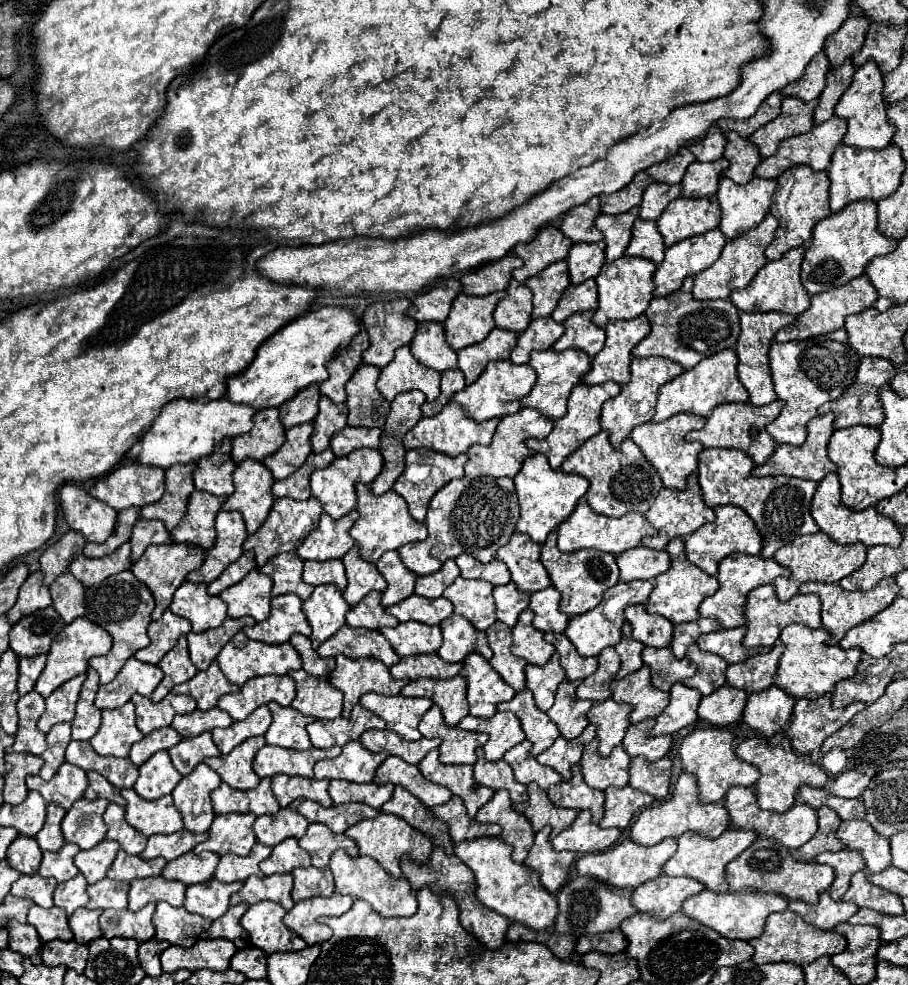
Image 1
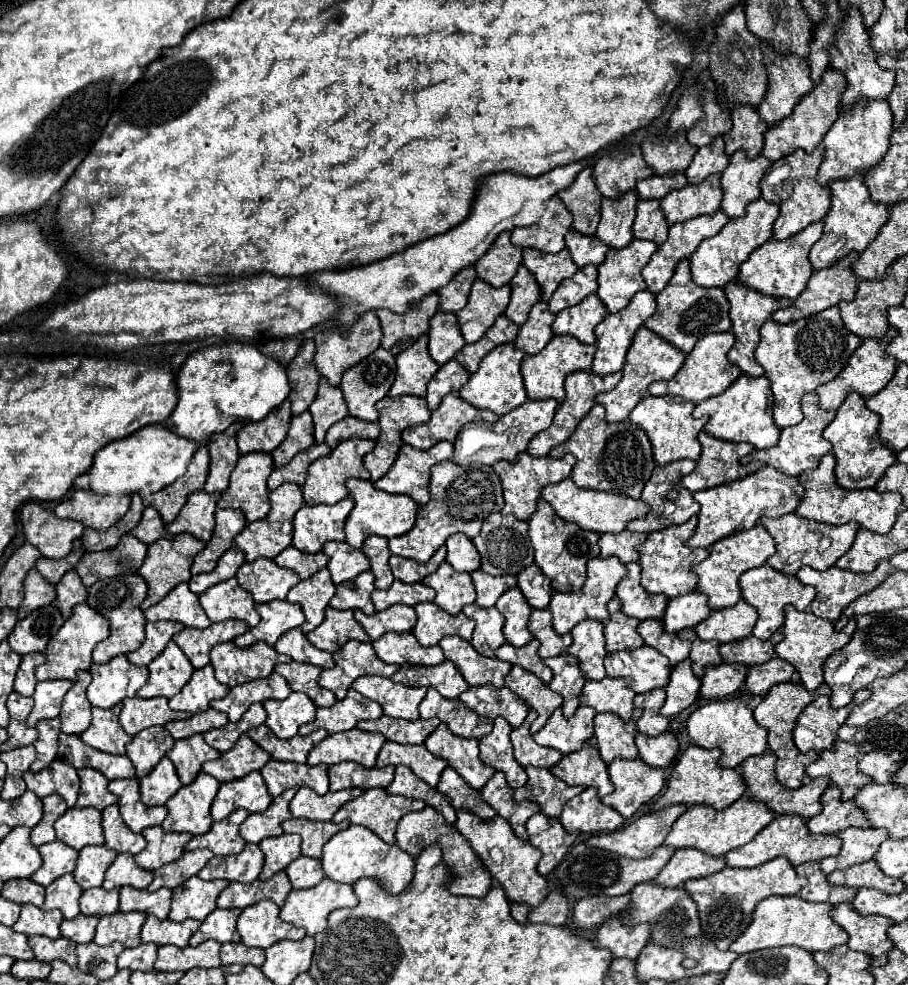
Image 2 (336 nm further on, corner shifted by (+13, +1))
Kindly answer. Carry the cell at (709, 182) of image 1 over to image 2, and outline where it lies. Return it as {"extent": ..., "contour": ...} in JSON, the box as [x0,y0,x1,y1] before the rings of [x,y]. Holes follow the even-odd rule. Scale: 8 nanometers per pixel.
{"extent":[685,138,729,184],"contour":[[[715,138],[713,144],[697,150],[691,166],[685,170],[689,184],[699,184],[711,174],[721,174],[729,164],[729,156],[723,152],[723,138]]]}

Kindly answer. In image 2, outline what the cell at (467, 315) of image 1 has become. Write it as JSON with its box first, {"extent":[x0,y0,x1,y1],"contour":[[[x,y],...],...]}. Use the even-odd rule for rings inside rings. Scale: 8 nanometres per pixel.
{"extent":[455,280,511,344],"contour":[[[483,280],[473,282],[467,306],[455,314],[467,344],[477,342],[503,314],[509,304],[509,290],[511,286],[493,288]]]}

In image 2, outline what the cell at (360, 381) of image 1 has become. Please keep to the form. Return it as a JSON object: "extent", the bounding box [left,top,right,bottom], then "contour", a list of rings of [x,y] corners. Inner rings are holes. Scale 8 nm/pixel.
{"extent":[341,348,395,422],"contour":[[[377,348],[371,356],[351,366],[341,380],[341,390],[351,416],[377,422],[375,404],[387,396],[395,380],[395,356]]]}

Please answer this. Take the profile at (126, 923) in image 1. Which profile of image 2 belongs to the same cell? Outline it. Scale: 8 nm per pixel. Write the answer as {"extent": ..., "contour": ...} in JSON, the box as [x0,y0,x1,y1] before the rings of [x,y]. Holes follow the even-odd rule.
{"extent":[95,912,147,948],"contour":[[[115,912],[109,916],[101,916],[95,932],[95,944],[107,946],[111,942],[121,942],[125,948],[135,948],[141,944],[141,926],[147,914],[143,912]]]}

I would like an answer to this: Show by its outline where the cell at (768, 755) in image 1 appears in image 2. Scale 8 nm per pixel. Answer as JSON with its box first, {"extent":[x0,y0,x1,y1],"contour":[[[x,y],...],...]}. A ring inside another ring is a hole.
{"extent":[753,682,829,790],"contour":[[[787,682],[787,684],[775,686],[775,688],[763,698],[763,702],[753,710],[753,712],[755,712],[755,720],[757,720],[763,728],[767,728],[767,732],[769,732],[769,736],[767,736],[767,740],[769,740],[769,750],[777,756],[777,762],[775,762],[775,778],[777,778],[779,784],[783,784],[785,788],[791,788],[791,790],[799,788],[799,786],[803,784],[803,778],[805,778],[805,768],[817,758],[815,752],[801,754],[801,752],[795,748],[795,744],[793,744],[793,740],[791,740],[791,728],[795,726],[795,720],[797,720],[797,716],[801,714],[801,710],[803,710],[811,700],[815,700],[815,698],[821,696],[821,694],[829,694],[827,684],[823,684],[823,688],[819,688],[819,690],[815,690],[815,692],[811,694],[811,692],[807,692],[801,684],[791,684],[791,682]]]}

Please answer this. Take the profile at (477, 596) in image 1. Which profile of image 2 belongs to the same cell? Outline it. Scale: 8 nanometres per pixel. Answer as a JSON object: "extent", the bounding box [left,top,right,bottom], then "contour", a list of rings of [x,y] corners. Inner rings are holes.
{"extent":[423,562,475,616],"contour":[[[443,562],[437,572],[423,580],[425,586],[435,590],[435,604],[451,616],[457,616],[463,606],[475,602],[473,580],[465,572],[457,572],[451,564]]]}

